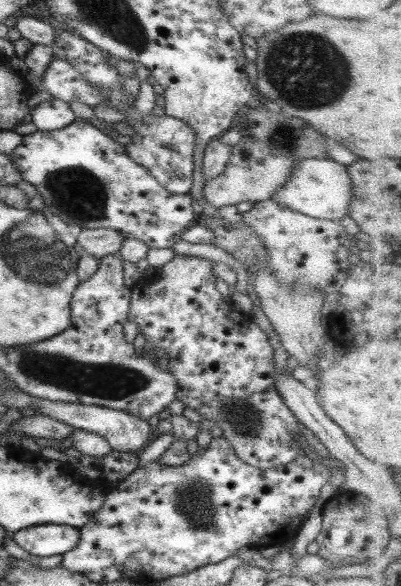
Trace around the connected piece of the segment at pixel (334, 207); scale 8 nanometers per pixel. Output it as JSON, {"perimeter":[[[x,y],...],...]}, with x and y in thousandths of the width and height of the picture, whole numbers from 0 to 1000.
{"perimeter":[[[766,270],[741,273],[721,302],[676,333],[673,341],[723,357],[781,370],[863,381],[863,360],[875,336],[875,311],[863,283],[825,271]]]}

